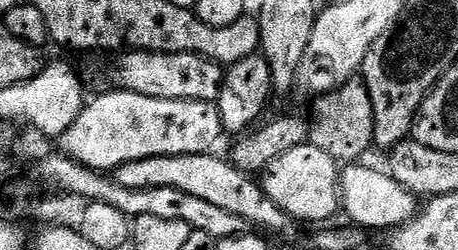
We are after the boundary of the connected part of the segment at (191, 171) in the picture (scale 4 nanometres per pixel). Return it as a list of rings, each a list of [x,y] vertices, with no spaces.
[[[213,153],[199,155],[177,155],[175,157],[152,157],[143,161],[132,161],[121,165],[115,171],[115,179],[123,187],[143,191],[157,187],[175,187],[179,191],[187,191],[187,195],[195,195],[195,199],[203,199],[222,211],[243,219],[246,226],[257,231],[269,233],[285,233],[295,225],[292,217],[287,216],[257,185],[252,176],[242,169],[233,166],[232,160],[217,157]]]

